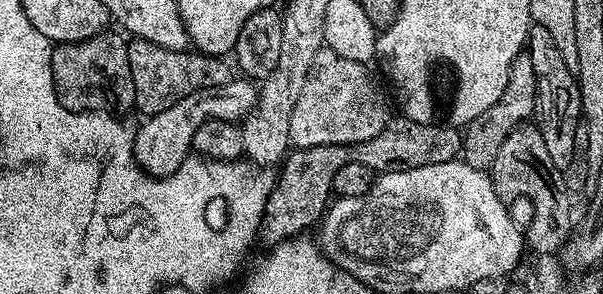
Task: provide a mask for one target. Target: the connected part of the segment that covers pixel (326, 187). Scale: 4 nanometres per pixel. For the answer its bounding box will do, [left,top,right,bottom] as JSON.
[259,114,462,246]

